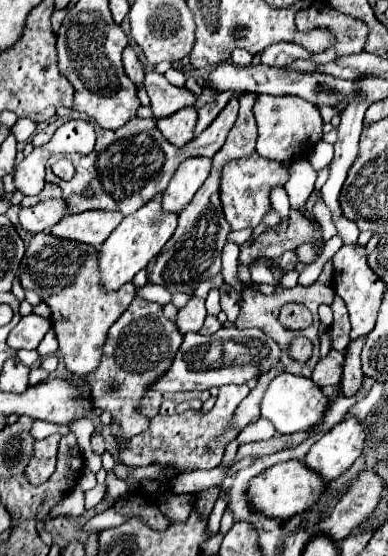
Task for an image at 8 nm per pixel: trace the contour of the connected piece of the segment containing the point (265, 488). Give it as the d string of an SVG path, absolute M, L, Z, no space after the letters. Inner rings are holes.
M285 461L285 463L277 463L273 467L265 469L261 475L253 477L247 483L245 495L257 513L261 513L269 519L285 521L285 519L309 509L319 499L323 489L325 489L325 485L321 483L319 475L311 473L301 461Z

